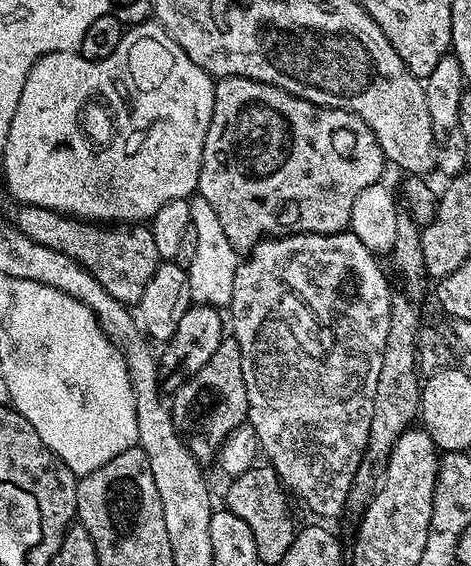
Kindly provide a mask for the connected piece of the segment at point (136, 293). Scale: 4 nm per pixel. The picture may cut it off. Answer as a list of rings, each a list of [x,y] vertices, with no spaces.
[[[24,205],[17,211],[19,213],[16,226],[28,239],[52,251],[60,251],[60,255],[68,255],[68,259],[72,259],[77,265],[84,266],[94,276],[96,283],[100,283],[100,287],[104,287],[104,291],[108,291],[108,295],[112,295],[112,299],[116,299],[120,304],[127,307],[138,304],[144,295],[144,287],[148,287],[156,267],[160,264],[156,251],[156,239],[152,239],[150,230],[145,224],[139,223],[129,227],[103,227],[98,223],[87,223],[76,217],[67,217],[64,213],[54,213],[51,209],[35,205]]]

